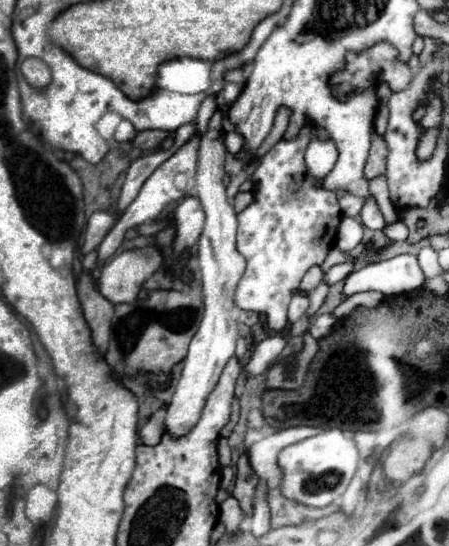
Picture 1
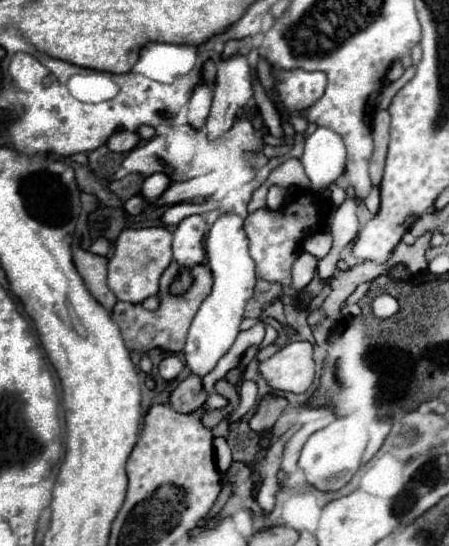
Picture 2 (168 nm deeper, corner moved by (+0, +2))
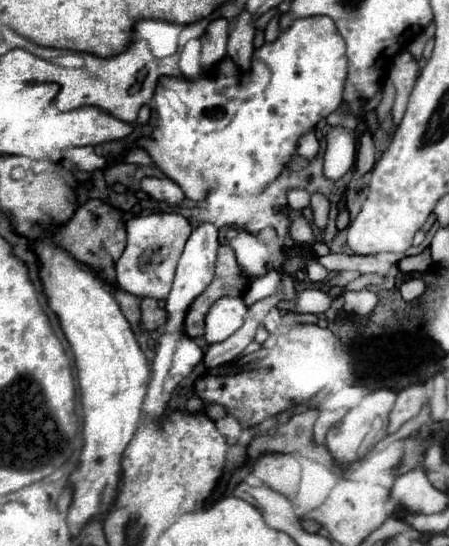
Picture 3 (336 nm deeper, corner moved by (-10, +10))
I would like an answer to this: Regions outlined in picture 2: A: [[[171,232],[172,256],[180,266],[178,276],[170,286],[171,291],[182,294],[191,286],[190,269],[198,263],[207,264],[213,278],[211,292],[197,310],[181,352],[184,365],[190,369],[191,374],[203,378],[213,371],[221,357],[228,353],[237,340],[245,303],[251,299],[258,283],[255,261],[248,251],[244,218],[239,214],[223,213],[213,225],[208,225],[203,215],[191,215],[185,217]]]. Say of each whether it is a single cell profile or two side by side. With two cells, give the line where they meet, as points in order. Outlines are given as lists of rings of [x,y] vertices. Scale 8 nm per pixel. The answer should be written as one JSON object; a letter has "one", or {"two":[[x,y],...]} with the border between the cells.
{"A":{"two":[[210,225],[203,238],[205,262]]}}

